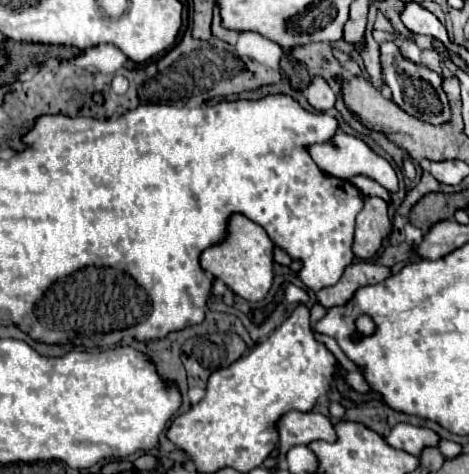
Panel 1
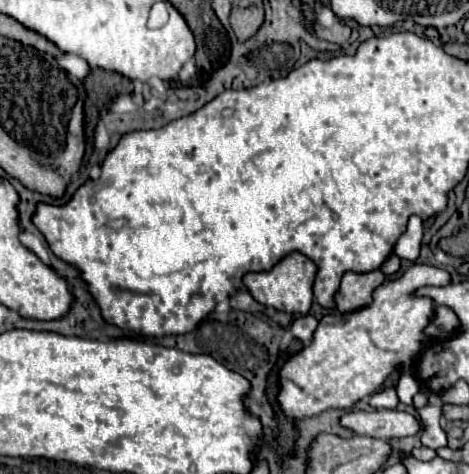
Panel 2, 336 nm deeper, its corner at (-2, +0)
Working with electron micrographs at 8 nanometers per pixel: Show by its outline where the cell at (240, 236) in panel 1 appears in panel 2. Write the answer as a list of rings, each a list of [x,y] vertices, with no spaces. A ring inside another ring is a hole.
[[[291,252],[267,272],[247,272],[243,276],[243,284],[247,286],[251,296],[263,306],[273,306],[277,310],[285,310],[291,314],[307,314],[311,308],[311,296],[313,296],[311,286],[313,286],[315,272],[317,268],[307,256],[299,252]]]

